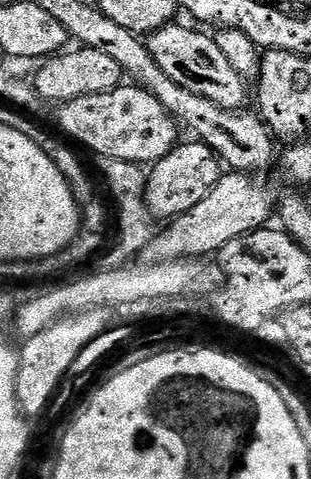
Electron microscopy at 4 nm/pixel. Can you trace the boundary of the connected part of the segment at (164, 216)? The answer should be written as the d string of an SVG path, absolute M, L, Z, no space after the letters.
M178 143L171 154L167 154L148 169L145 181L145 207L158 221L172 221L199 206L199 202L203 202L203 198L207 198L207 194L211 194L211 190L215 190L215 186L221 181L222 161L206 144L192 143Z

